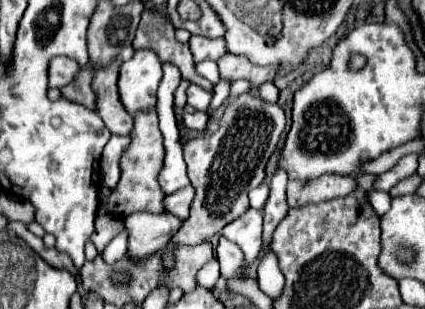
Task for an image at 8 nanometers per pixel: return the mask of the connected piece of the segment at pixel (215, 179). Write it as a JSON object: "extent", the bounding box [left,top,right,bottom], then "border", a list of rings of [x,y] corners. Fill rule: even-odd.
{"extent":[166,93,284,267],"border":[[[244,93],[226,107],[224,117],[220,119],[220,129],[214,135],[198,137],[184,145],[184,161],[196,195],[190,205],[190,217],[166,245],[166,267],[172,265],[170,251],[176,245],[198,245],[210,241],[216,233],[222,231],[224,225],[232,223],[250,207],[248,191],[262,183],[266,175],[266,163],[274,153],[284,127],[284,111],[278,105],[264,103],[260,97],[250,97],[248,93]]]}

